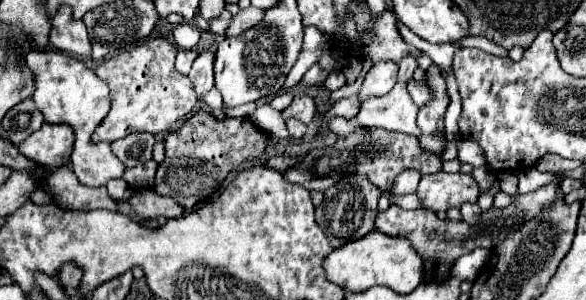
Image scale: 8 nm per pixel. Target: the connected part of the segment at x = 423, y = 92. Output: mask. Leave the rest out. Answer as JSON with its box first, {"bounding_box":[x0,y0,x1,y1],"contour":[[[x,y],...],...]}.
{"bounding_box":[408,81,432,107],"contour":[[[410,81],[408,83],[408,93],[412,97],[412,101],[418,105],[418,107],[424,107],[426,103],[432,101],[432,89],[426,85],[426,83],[418,83],[418,81]]]}

